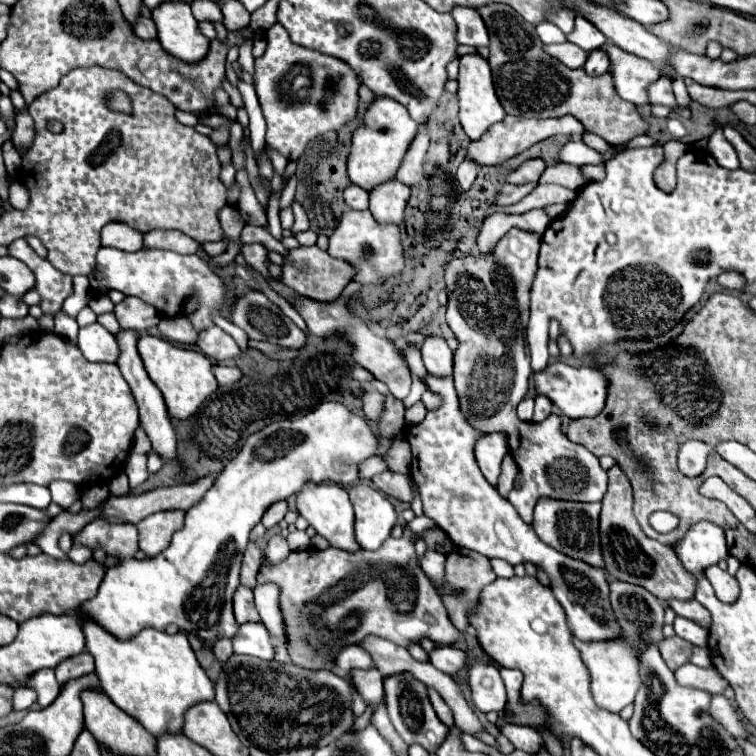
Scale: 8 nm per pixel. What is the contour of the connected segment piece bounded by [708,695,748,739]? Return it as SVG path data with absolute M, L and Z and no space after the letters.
M712 695L712 701L710 701L710 709L708 709L710 717L714 721L718 721L728 733L732 733L736 739L740 737L746 737L748 731L742 727L740 719L736 717L736 713L732 711L728 699L724 695Z

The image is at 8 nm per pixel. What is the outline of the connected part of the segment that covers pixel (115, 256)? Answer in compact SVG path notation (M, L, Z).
M100 249L96 255L96 269L92 273L92 289L96 295L108 295L110 291L122 291L124 295L140 297L144 303L156 307L160 315L174 317L184 315L182 305L190 295L198 295L200 309L188 319L192 321L196 331L202 331L212 325L210 311L220 309L224 303L224 283L216 275L210 261L198 255L180 255L172 251L156 251L156 249L140 249L140 253L120 253L116 249Z

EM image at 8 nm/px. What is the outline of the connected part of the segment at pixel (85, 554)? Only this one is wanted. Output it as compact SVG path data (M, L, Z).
M72 541L72 549L68 551L68 559L70 559L70 561L74 561L74 563L86 563L90 557L92 557L90 547Z

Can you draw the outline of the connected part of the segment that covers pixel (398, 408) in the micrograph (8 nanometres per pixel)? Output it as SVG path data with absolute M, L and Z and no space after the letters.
M386 397L382 415L378 419L378 433L380 437L392 439L404 429L404 405L394 397Z

